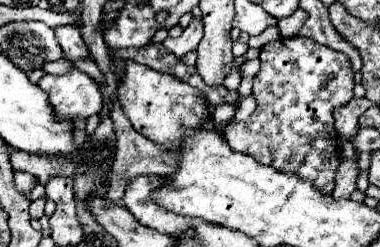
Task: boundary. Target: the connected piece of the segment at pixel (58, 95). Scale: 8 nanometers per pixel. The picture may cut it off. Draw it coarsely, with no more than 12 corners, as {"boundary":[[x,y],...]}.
{"boundary":[[81,70],[45,74],[59,120],[89,118],[103,104],[97,82]]}

